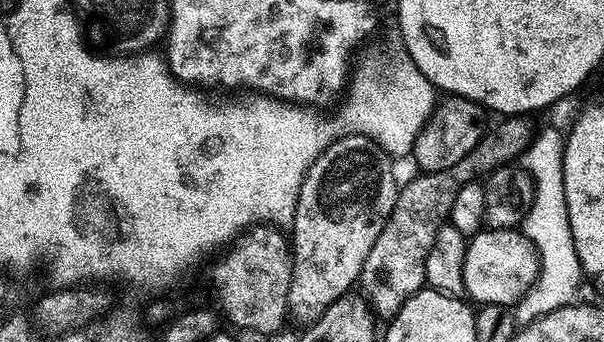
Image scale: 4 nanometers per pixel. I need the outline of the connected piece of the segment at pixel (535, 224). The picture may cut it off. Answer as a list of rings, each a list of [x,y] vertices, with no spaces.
[[[548,128],[533,137],[532,143],[528,145],[526,151],[526,169],[532,175],[533,182],[536,183],[536,198],[532,201],[530,212],[525,216],[522,223],[522,232],[530,241],[532,247],[536,250],[536,255],[540,258],[540,275],[536,277],[533,284],[514,307],[514,317],[517,323],[527,324],[533,322],[535,318],[540,318],[546,312],[554,312],[563,306],[573,305],[577,301],[576,289],[580,286],[582,271],[580,261],[574,252],[574,236],[570,232],[570,220],[566,212],[566,188],[564,187],[564,144],[565,137],[563,133]]]

